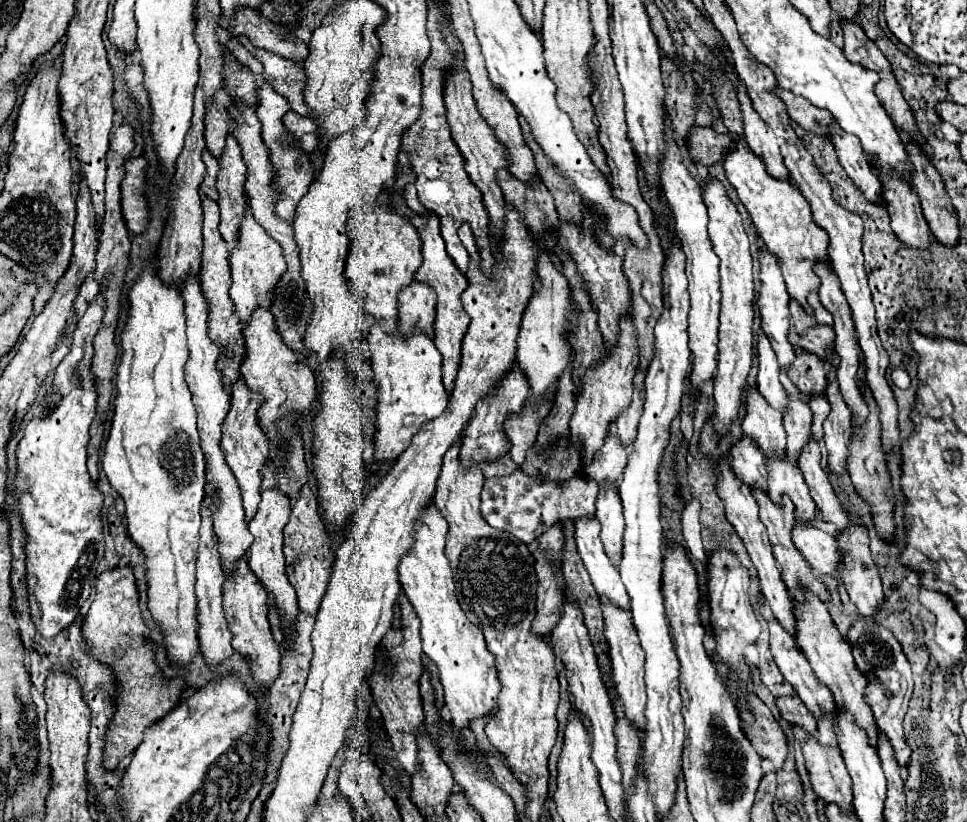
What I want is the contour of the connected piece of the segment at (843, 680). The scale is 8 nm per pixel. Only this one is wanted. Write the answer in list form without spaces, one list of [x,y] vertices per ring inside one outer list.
[[[807,593],[805,597],[807,597],[807,601],[803,605],[795,603],[795,617],[797,617],[797,625],[799,625],[797,645],[803,651],[803,655],[807,657],[807,661],[811,663],[815,677],[819,677],[819,681],[823,681],[823,685],[827,685],[831,689],[835,703],[843,705],[843,709],[847,709],[847,713],[851,713],[855,717],[855,723],[865,729],[865,733],[869,737],[869,745],[873,749],[877,749],[879,729],[875,725],[875,715],[869,709],[871,705],[867,705],[867,701],[865,701],[867,679],[863,677],[863,673],[859,673],[859,669],[855,669],[851,645],[839,635],[827,607],[811,593]]]

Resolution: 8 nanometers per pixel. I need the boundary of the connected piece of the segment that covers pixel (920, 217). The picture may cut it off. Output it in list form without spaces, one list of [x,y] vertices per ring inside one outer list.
[[[893,179],[883,185],[883,199],[887,203],[887,211],[891,215],[891,229],[897,239],[907,247],[929,249],[931,235],[929,225],[925,221],[921,201],[909,183]]]

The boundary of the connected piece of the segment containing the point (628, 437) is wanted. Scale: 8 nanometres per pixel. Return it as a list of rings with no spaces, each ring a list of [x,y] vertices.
[[[637,371],[635,379],[633,379],[635,393],[633,393],[631,407],[623,415],[619,415],[619,419],[615,419],[617,435],[619,435],[619,441],[623,447],[629,447],[637,435],[637,423],[639,423],[639,417],[643,413],[643,389],[645,389],[643,379],[645,379],[645,373]]]

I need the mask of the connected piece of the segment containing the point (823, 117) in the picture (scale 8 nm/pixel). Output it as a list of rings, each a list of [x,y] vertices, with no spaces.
[[[777,87],[775,93],[785,101],[787,113],[795,123],[799,123],[803,129],[815,135],[829,137],[829,127],[835,123],[835,117],[831,117],[831,113],[811,105],[811,101],[807,101],[805,97],[797,97],[791,91],[785,91],[781,87]]]

